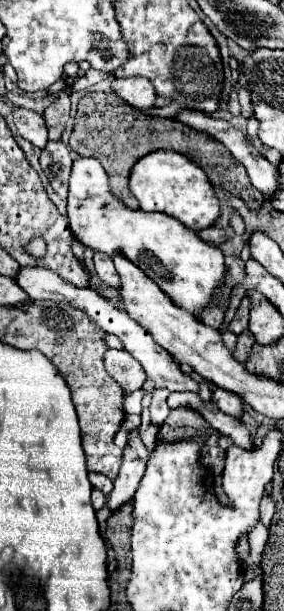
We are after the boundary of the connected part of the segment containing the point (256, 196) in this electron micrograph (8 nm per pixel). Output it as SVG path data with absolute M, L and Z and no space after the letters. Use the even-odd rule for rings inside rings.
M87 93L79 101L77 117L75 117L75 129L69 139L71 149L81 157L95 157L105 167L113 193L127 203L127 207L137 209L139 203L129 191L129 173L131 167L145 157L151 151L157 149L171 149L181 155L187 155L191 161L201 165L211 181L213 187L221 187L237 197L241 197L249 209L257 211L263 205L263 195L249 183L249 177L237 161L229 155L229 151L215 139L209 139L207 133L195 131L189 125L177 121L177 119L163 119L163 117L151 117L135 113L127 103L119 103L119 97L115 93Z

